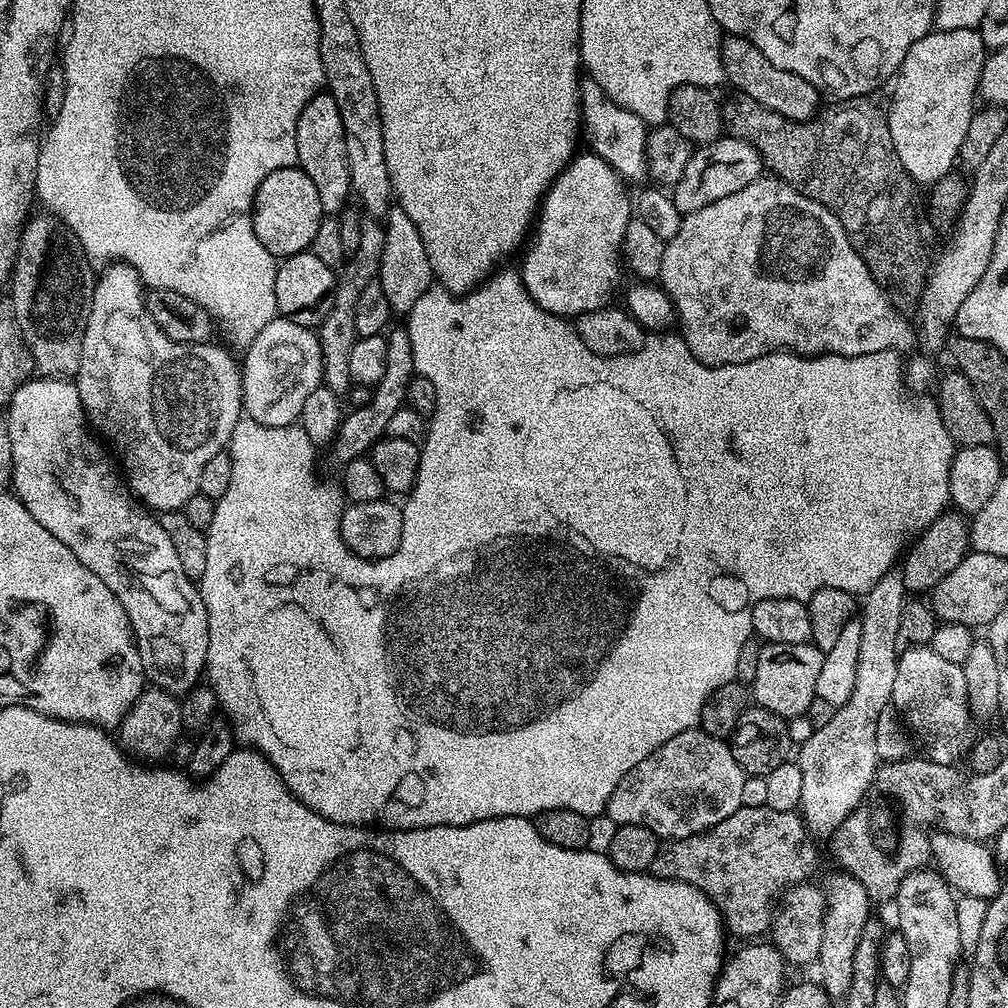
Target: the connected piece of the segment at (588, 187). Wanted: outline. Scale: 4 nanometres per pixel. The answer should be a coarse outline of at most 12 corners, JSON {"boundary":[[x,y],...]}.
{"boundary":[[591,150],[556,176],[518,265],[542,310],[609,303],[634,216]]}

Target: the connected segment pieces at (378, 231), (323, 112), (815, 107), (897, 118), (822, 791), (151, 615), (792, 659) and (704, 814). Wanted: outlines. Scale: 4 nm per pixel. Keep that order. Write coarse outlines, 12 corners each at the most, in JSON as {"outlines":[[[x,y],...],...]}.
{"outlines":[[[368,218],[318,325],[323,387],[353,387],[354,310],[379,277],[385,225]],[[331,92],[296,123],[298,166],[326,214],[353,195],[342,114]],[[725,35],[727,83],[791,120],[820,111],[820,89]],[[933,30],[886,115],[895,156],[934,186],[959,159],[988,49]],[[899,571],[863,593],[854,694],[799,745],[799,813],[831,837],[881,763],[898,674]],[[68,378],[6,406],[10,484],[126,610],[145,677],[205,675],[208,615]],[[765,643],[750,682],[755,707],[805,715],[824,653]],[[689,730],[608,799],[618,825],[685,840],[742,807],[725,741]]]}

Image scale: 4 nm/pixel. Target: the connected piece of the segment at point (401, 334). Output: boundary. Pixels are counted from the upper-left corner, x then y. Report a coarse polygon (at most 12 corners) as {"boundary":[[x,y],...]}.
{"boundary":[[407,327],[386,339],[386,374],[366,406],[340,421],[330,451],[340,466],[371,453],[405,407],[414,350]]}

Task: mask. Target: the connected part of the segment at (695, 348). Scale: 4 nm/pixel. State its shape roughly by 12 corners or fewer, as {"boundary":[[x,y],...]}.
{"boundary":[[779,178],[687,213],[659,287],[712,368],[899,349],[842,222]]}

